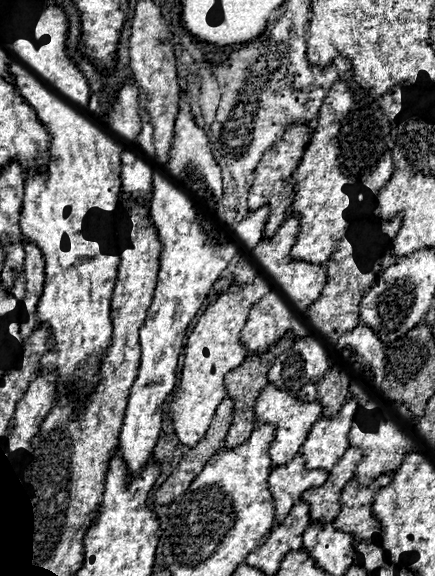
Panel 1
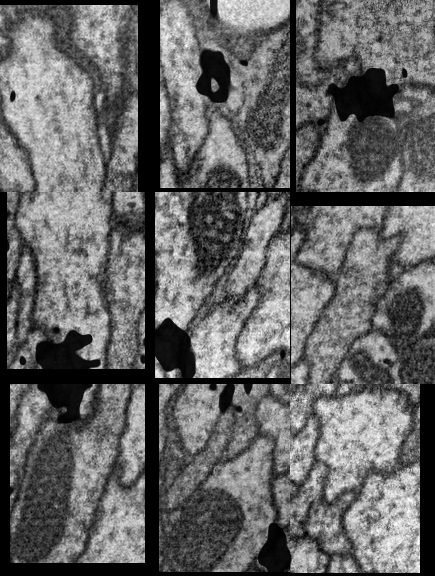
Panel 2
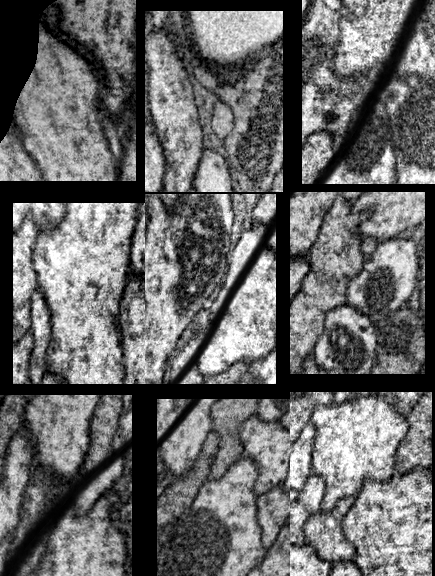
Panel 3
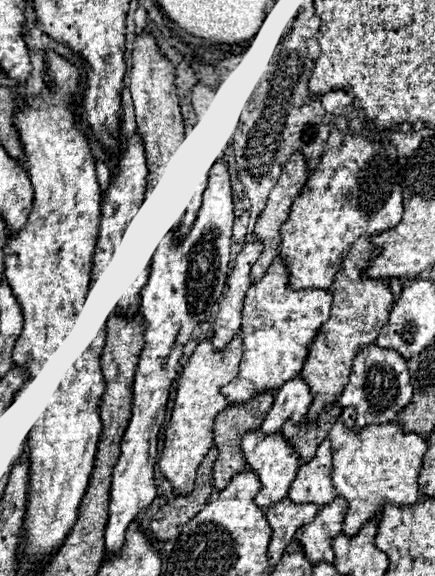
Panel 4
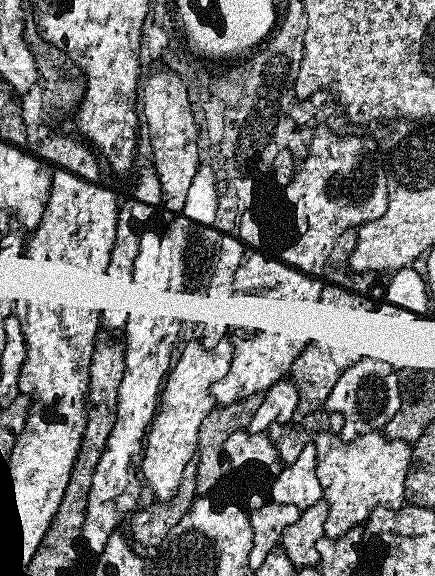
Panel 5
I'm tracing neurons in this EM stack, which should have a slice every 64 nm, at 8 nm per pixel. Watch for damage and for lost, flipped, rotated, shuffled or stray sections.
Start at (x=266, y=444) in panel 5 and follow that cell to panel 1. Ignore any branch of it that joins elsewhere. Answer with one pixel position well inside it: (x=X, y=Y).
(x=274, y=406)

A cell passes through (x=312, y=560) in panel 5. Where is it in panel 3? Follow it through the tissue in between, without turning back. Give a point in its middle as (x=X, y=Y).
(x=293, y=517)

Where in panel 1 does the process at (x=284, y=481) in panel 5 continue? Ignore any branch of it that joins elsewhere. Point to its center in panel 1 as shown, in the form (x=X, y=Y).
(x=328, y=441)

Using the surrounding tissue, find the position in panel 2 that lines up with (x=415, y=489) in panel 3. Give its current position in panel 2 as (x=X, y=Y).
(x=414, y=487)

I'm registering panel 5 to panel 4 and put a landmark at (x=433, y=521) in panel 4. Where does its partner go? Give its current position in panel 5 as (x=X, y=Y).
(x=419, y=520)

